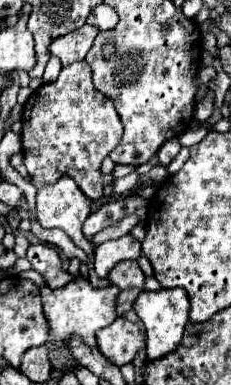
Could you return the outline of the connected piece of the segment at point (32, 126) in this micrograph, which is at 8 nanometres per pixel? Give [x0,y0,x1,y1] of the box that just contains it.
[21,62,123,200]

